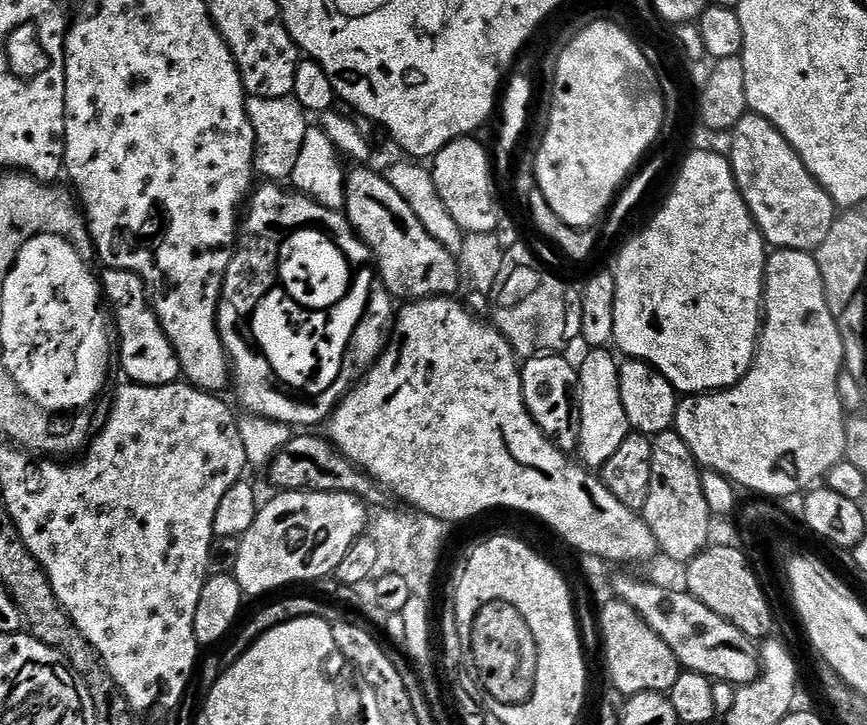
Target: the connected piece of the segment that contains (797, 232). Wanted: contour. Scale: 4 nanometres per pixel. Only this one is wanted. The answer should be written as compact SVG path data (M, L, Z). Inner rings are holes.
M744 115L730 133L733 138L732 173L765 241L773 249L815 253L822 242L826 242L826 234L830 234L830 226L838 215L838 206L828 191L810 174L810 170L806 170L790 142L786 142L784 135L766 118Z

